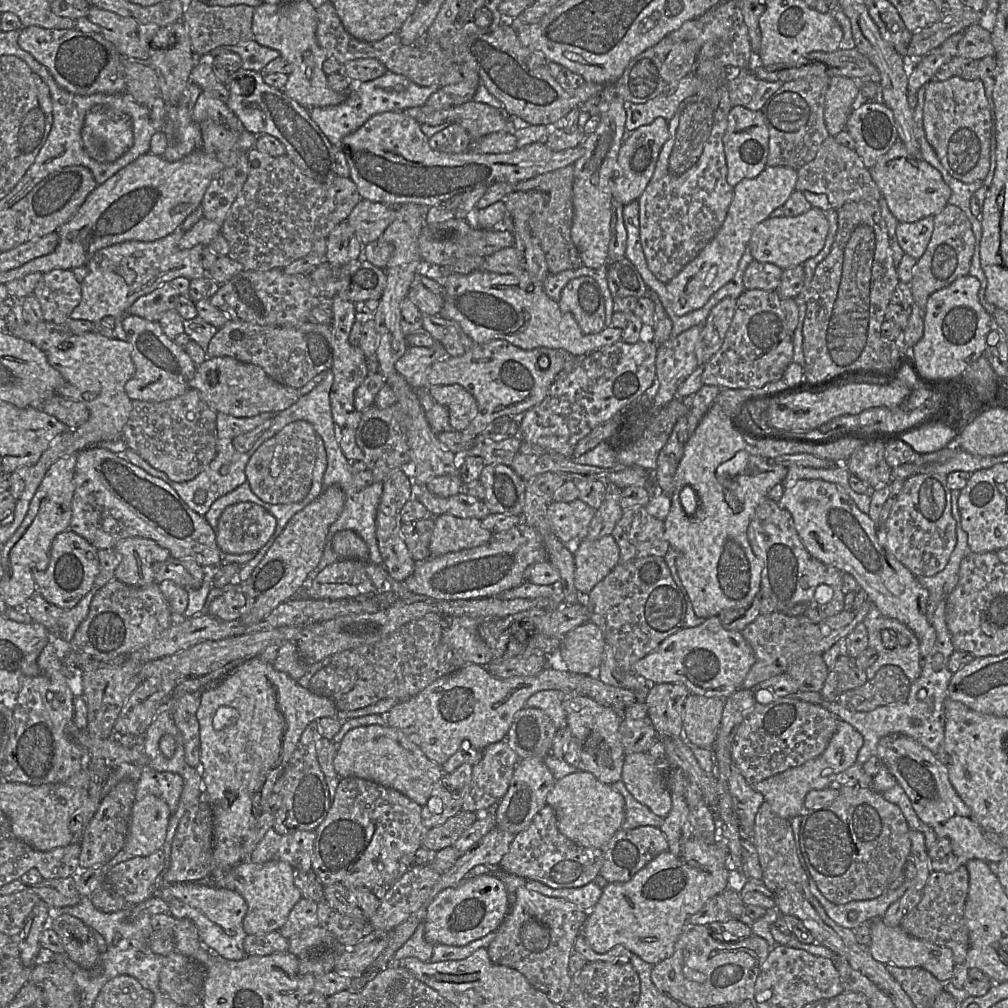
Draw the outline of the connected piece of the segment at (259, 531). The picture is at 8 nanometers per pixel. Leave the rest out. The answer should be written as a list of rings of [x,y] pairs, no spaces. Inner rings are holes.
[[[240,502],[221,514],[216,532],[223,554],[256,552],[273,536],[276,518],[261,504]]]

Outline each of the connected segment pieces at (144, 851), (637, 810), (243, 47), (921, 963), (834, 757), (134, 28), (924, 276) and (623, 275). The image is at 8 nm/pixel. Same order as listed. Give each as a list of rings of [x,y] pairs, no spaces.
[[[148,794],[142,799],[135,799],[132,806],[128,835],[123,850],[133,857],[148,856],[163,847],[171,812],[165,801]]]
[[[623,780],[610,784],[612,789],[622,795],[625,801],[625,818],[622,830],[631,830],[643,826],[660,828],[663,818],[655,815],[648,807],[638,802],[627,790]]]
[[[255,39],[239,45],[217,47],[205,56],[214,58],[227,51],[235,52],[241,57],[243,69],[260,73],[272,60],[281,56],[279,51],[260,45]]]
[[[882,918],[875,919],[869,924],[871,928],[869,949],[876,961],[903,968],[923,968],[943,984],[950,981],[955,963],[953,953],[949,948],[913,937],[900,926],[888,927],[884,924]]]
[[[839,719],[837,724],[837,730],[832,736],[827,748],[824,750],[822,754],[811,760],[806,761],[800,766],[789,768],[781,773],[773,775],[759,783],[756,783],[752,787],[755,791],[763,795],[765,801],[767,801],[770,804],[773,812],[781,818],[790,820],[795,816],[803,816],[804,810],[810,810],[805,809],[804,807],[804,800],[807,793],[812,790],[821,790],[829,788],[834,782],[835,775],[848,769],[856,763],[857,755],[862,745],[862,735],[857,730],[855,730],[850,724]]]
[[[91,6],[87,18],[101,28],[101,34],[125,58],[147,63],[151,42],[160,30],[157,24],[143,24],[132,17]]]
[[[947,204],[943,210],[934,215],[934,228],[924,254],[917,260],[913,269],[910,288],[915,303],[924,317],[929,296],[954,282],[957,278],[969,274],[975,247],[975,236],[965,213],[957,206]]]
[[[625,256],[606,265],[608,286],[613,298],[641,298],[647,286],[633,263]]]

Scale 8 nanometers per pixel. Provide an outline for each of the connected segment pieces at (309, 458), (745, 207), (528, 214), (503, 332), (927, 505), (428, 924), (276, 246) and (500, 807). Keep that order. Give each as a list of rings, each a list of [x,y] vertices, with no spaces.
[[[295,421],[284,426],[253,453],[245,468],[247,481],[252,491],[265,502],[299,502],[310,491],[316,458],[316,432],[313,426],[306,421]]]
[[[766,166],[757,177],[744,179],[733,187],[733,199],[714,238],[666,284],[672,310],[677,316],[703,307],[716,291],[733,278],[754,228],[787,201],[795,190],[797,177],[797,170],[791,167]]]
[[[570,165],[515,184],[515,190],[504,199],[507,213],[512,220],[527,221],[540,243],[551,274],[583,266],[579,251],[571,239],[573,182],[574,167]]]
[[[475,270],[469,274],[451,274],[442,280],[445,289],[444,303],[439,316],[457,322],[464,333],[475,344],[483,344],[492,340],[505,340],[523,350],[539,347],[563,349],[574,357],[583,357],[610,346],[621,340],[622,330],[614,326],[606,326],[596,334],[584,334],[570,313],[563,313],[558,302],[550,299],[541,284],[534,284],[526,270],[518,274],[498,274],[485,270]]]
[[[927,473],[905,480],[887,521],[877,529],[879,543],[915,577],[931,577],[943,571],[956,546],[956,522],[951,512],[951,490],[946,479],[947,475]]]
[[[482,874],[442,890],[428,905],[423,921],[424,937],[431,944],[463,946],[496,931],[510,909],[505,884],[497,877]]]
[[[255,148],[248,152],[248,176],[244,186],[231,205],[221,227],[221,234],[229,243],[231,259],[241,263],[247,271],[283,269],[293,261],[307,255],[325,256],[329,234],[345,221],[360,202],[356,184],[350,177],[336,176],[331,183],[319,183],[301,172],[286,155],[274,157]]]
[[[531,757],[519,760],[508,790],[496,806],[496,827],[513,835],[525,830],[535,815],[547,804],[546,797],[555,782],[556,780],[546,766],[544,758]]]

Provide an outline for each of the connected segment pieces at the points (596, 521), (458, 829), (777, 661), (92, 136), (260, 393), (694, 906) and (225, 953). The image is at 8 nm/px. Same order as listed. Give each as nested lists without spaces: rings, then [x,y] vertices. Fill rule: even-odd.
[[[606,483],[604,499],[594,516],[584,537],[588,540],[597,540],[611,535],[615,525],[623,516],[624,510],[620,505],[622,489],[613,483]]]
[[[461,811],[444,824],[427,830],[422,839],[422,847],[438,852],[452,846],[476,820],[476,813]]]
[[[866,599],[859,609],[843,610],[819,623],[812,623],[804,615],[789,616],[778,611],[760,614],[741,632],[755,655],[755,663],[749,669],[741,688],[752,689],[773,676],[785,673],[795,660],[806,654],[822,655],[836,642],[843,641],[864,620],[872,607],[872,603]]]
[[[93,106],[87,113],[81,131],[87,154],[101,163],[114,162],[134,142],[131,120],[112,109]]]
[[[207,357],[197,366],[189,387],[197,390],[214,411],[234,417],[253,417],[261,413],[277,414],[293,405],[300,397],[297,389],[274,381],[261,367],[231,357]]]
[[[692,837],[679,854],[660,853],[628,882],[608,883],[597,904],[587,913],[580,933],[597,953],[623,945],[655,965],[672,956],[689,917],[732,884],[729,853],[722,841],[706,843]]]
[[[212,877],[199,881],[164,883],[162,881],[155,895],[160,896],[169,907],[169,913],[176,919],[189,918],[199,930],[201,940],[226,959],[241,960],[247,956],[243,942],[247,935],[243,919],[248,905],[244,897],[228,888],[213,885]]]

